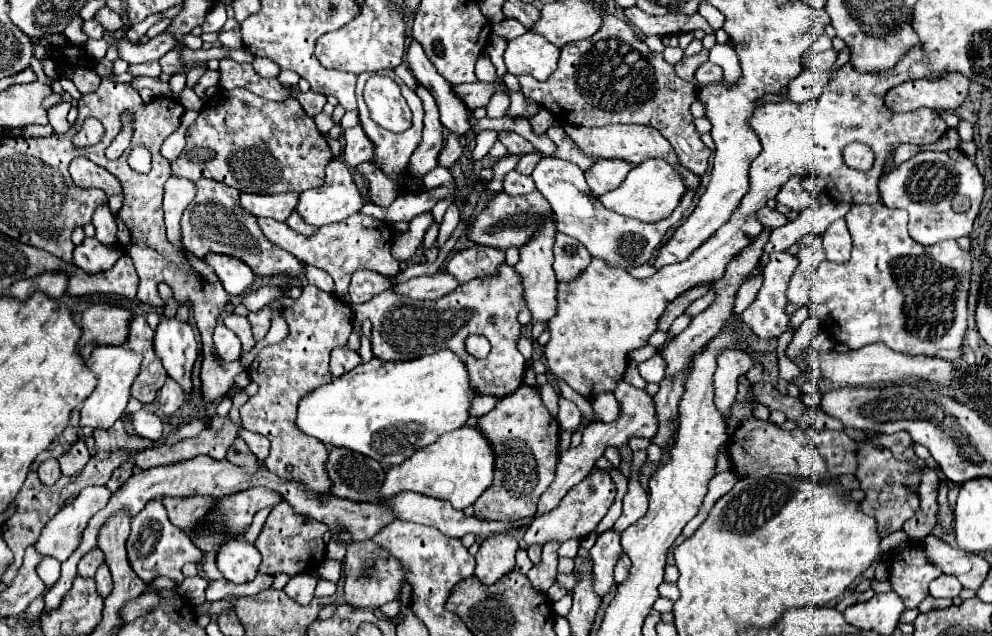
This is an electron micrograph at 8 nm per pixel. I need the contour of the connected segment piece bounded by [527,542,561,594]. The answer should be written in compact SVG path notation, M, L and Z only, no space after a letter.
M559 542L545 544L541 564L533 566L533 570L527 574L531 586L535 586L535 590L539 590L541 594L547 594L549 586L557 578L557 550L559 550L559 546L561 546Z

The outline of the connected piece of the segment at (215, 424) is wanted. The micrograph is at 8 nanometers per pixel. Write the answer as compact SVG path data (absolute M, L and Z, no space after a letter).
M215 416L211 426L205 428L199 436L177 442L175 446L159 446L141 450L135 454L135 464L139 468L151 468L159 464L175 464L201 454L207 454L215 460L223 460L235 438L239 436L241 426L231 420L231 416Z

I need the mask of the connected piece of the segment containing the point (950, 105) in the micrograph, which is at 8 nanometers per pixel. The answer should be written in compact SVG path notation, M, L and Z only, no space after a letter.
M945 74L939 80L909 80L885 96L887 106L897 112L911 112L917 108L941 108L941 110L955 110L967 96L969 78L963 74Z

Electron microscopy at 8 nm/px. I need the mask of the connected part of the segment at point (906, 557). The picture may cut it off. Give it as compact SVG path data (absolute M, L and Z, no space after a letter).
M907 540L903 542L907 544L905 550L895 550L889 554L889 582L893 592L897 592L905 604L905 608L917 608L921 600L925 600L929 596L929 584L931 580L935 580L937 576L941 576L943 572L929 562L929 558L925 556L923 544L915 542L915 540Z

